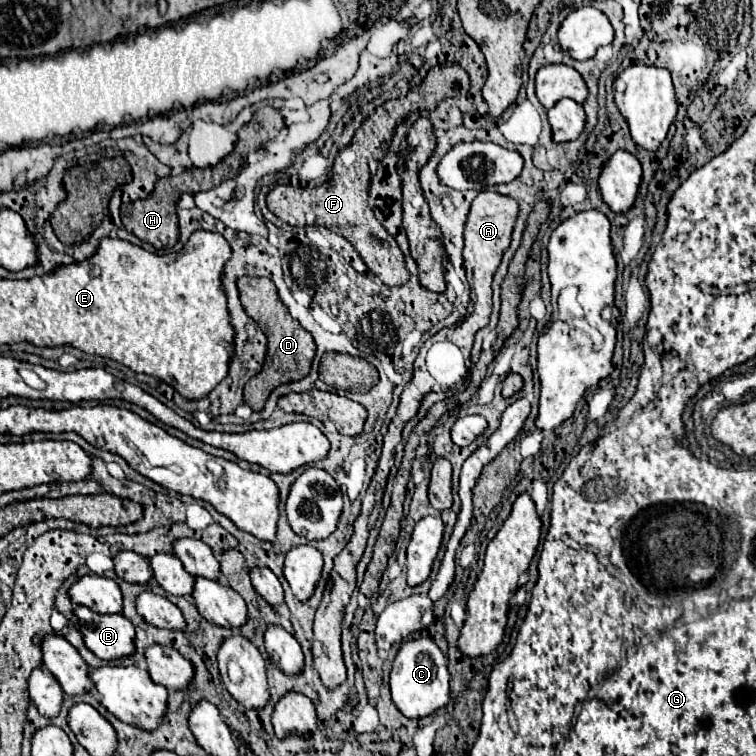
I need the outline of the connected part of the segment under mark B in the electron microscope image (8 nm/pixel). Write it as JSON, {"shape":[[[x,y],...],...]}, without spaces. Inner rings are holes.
{"shape":[[[77,605],[73,609],[73,617],[73,625],[83,635],[85,647],[99,659],[109,661],[131,655],[135,629],[121,613],[105,615]]]}

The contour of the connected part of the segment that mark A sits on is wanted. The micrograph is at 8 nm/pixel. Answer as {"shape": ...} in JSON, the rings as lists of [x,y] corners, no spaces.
{"shape":[[[481,191],[473,205],[471,205],[471,211],[469,211],[469,217],[467,217],[467,223],[465,223],[465,231],[463,231],[463,237],[465,237],[465,247],[463,247],[463,261],[465,261],[465,271],[467,271],[467,281],[469,281],[469,287],[471,287],[471,299],[473,299],[473,313],[467,315],[461,323],[453,325],[453,329],[443,329],[439,331],[437,335],[433,335],[429,341],[427,341],[427,349],[431,343],[437,343],[441,341],[441,337],[453,341],[457,347],[461,347],[461,353],[465,359],[469,359],[469,353],[471,353],[471,345],[473,345],[473,337],[475,333],[485,327],[489,323],[489,315],[491,315],[491,281],[493,281],[493,273],[501,261],[501,255],[503,251],[509,247],[509,241],[511,241],[511,231],[513,231],[513,225],[515,225],[515,219],[517,219],[517,213],[519,213],[519,207],[517,207],[517,201],[507,197],[507,195],[501,195],[501,193],[491,193],[491,191]]]}

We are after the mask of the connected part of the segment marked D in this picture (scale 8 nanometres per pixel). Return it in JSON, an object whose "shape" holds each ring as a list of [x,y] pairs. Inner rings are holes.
{"shape":[[[245,275],[245,277],[237,279],[237,289],[239,289],[239,299],[241,299],[245,313],[249,317],[253,317],[255,323],[261,327],[261,331],[267,335],[265,363],[263,363],[261,371],[245,383],[245,389],[243,389],[245,391],[245,403],[251,409],[261,411],[263,405],[265,405],[265,399],[269,397],[269,393],[277,385],[287,383],[287,381],[299,381],[309,373],[311,361],[315,357],[315,341],[297,321],[291,319],[285,305],[281,303],[281,299],[277,295],[277,287],[273,285],[271,279],[267,279],[267,277],[247,277]]]}

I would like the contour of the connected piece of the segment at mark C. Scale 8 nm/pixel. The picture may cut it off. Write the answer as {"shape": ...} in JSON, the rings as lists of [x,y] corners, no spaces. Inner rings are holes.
{"shape":[[[431,637],[403,641],[391,669],[391,699],[405,717],[427,717],[449,703],[449,671],[447,659]]]}

